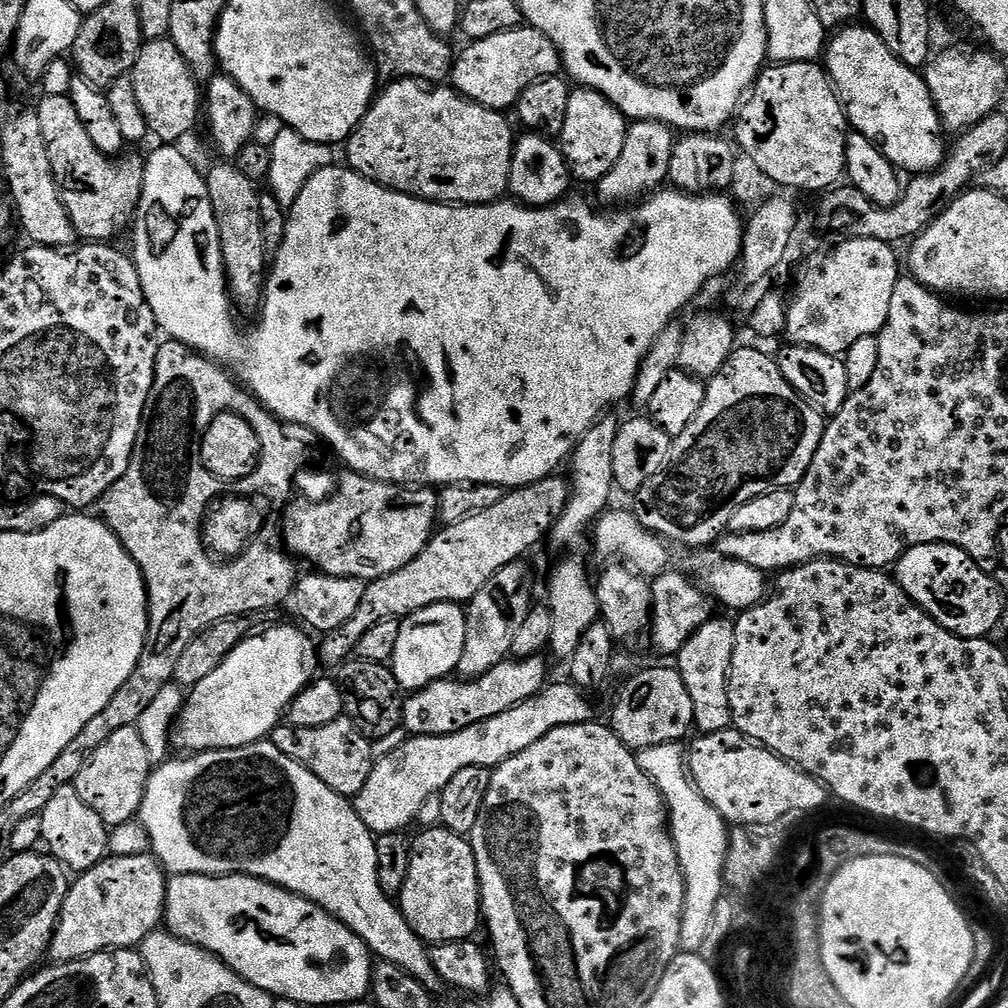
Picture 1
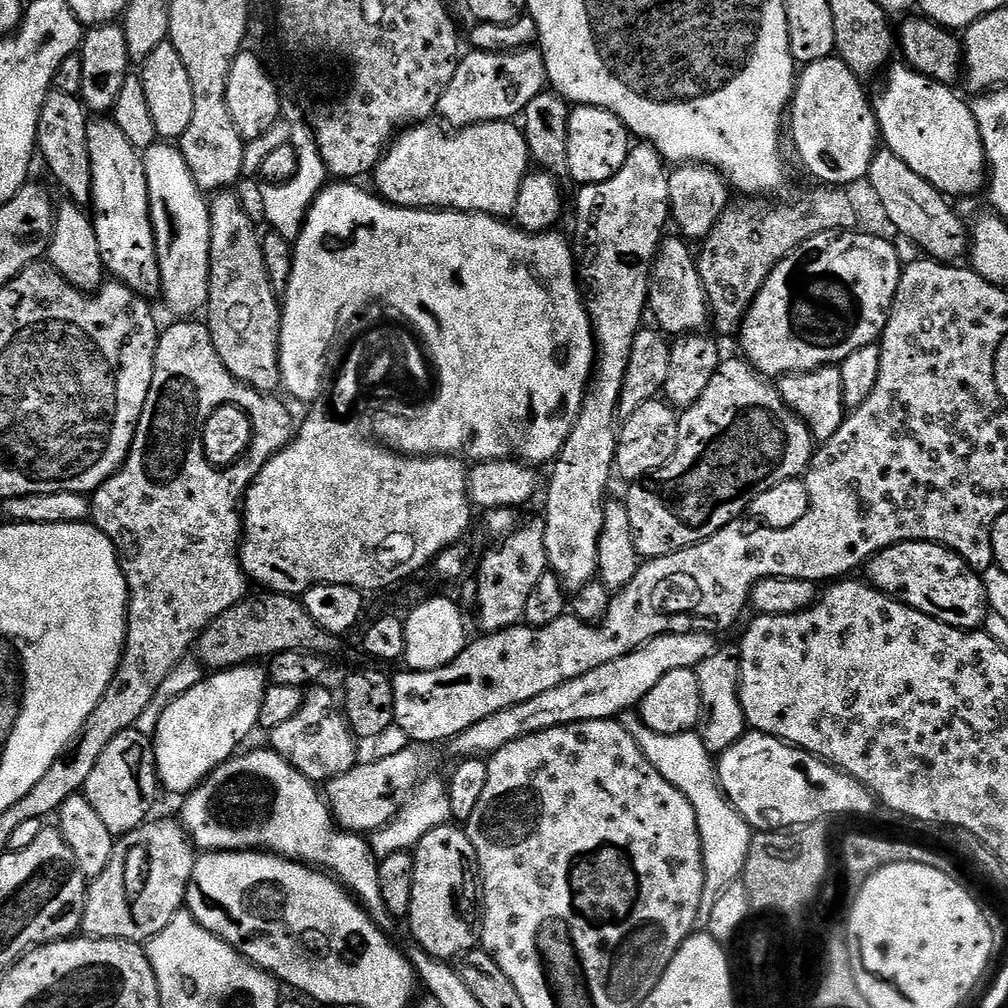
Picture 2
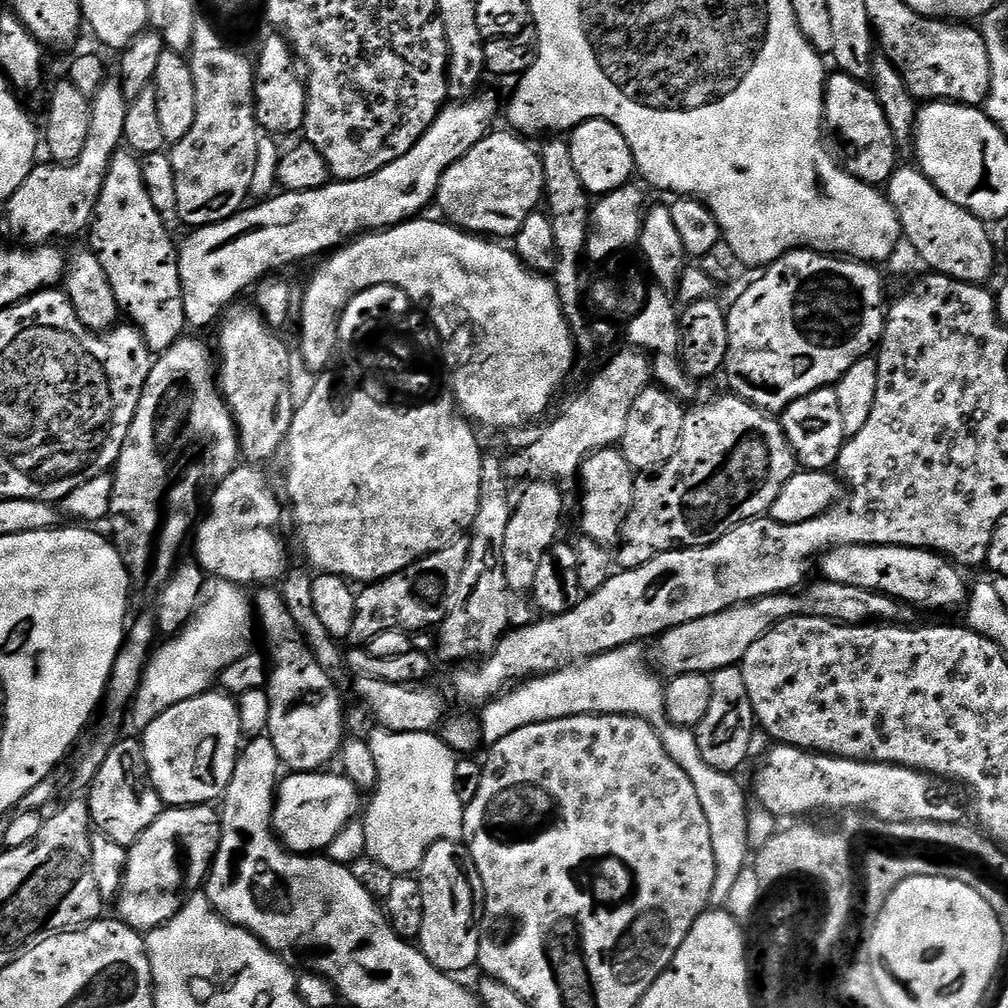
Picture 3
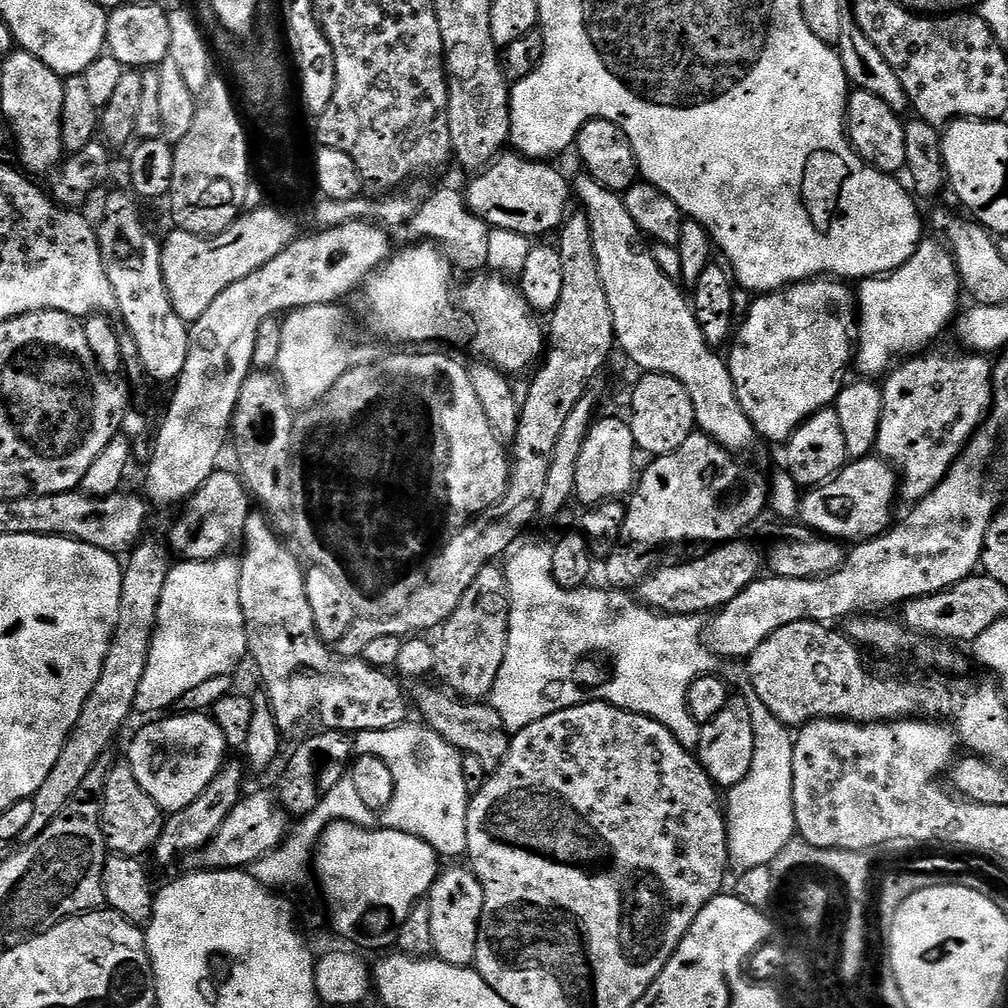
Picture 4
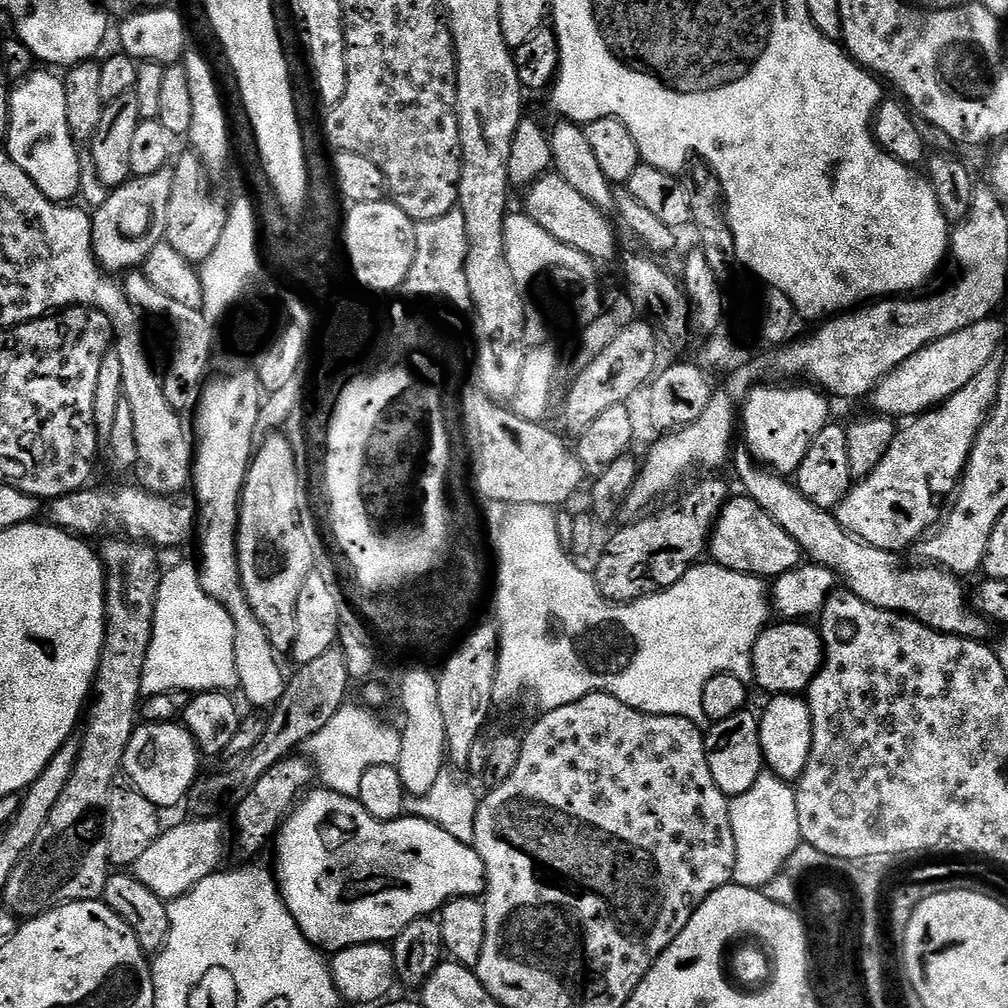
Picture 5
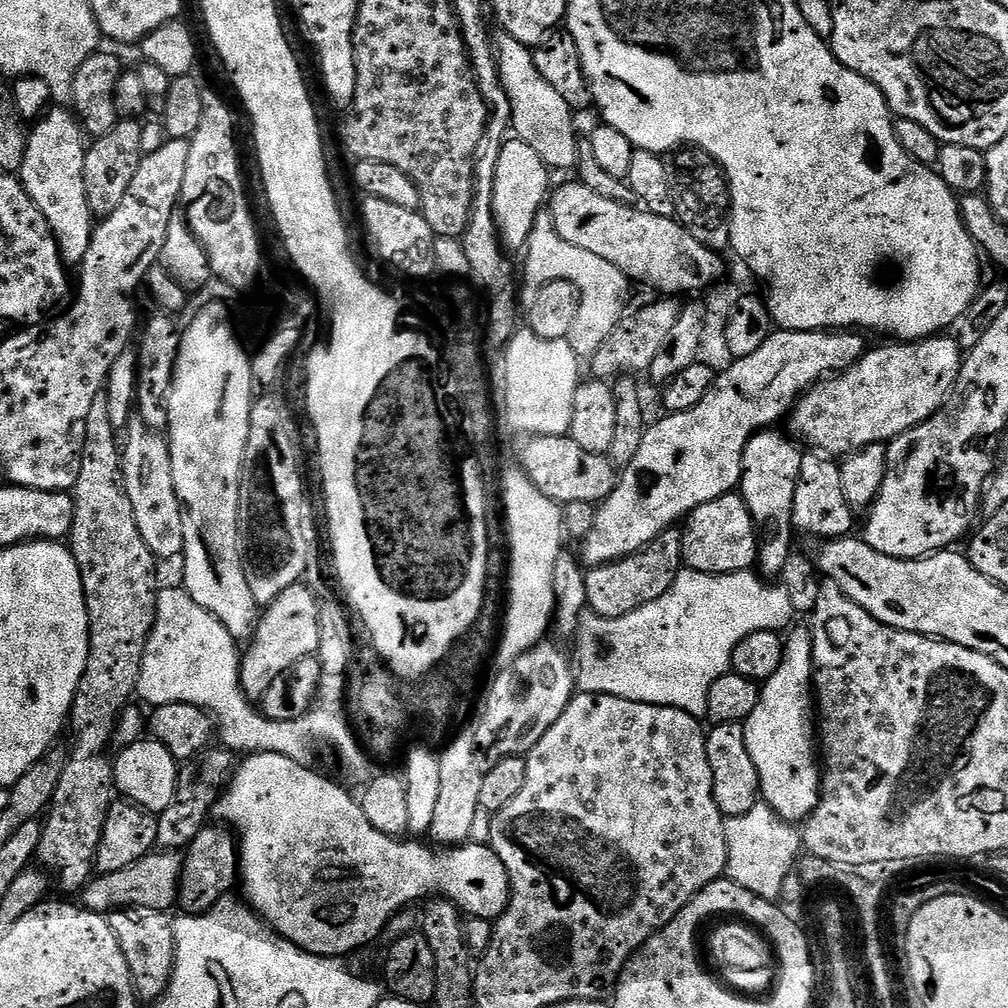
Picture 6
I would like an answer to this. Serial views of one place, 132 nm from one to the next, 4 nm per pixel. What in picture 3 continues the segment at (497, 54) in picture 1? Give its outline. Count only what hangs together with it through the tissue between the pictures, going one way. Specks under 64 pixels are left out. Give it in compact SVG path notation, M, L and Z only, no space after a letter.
M477 91L476 95L469 96L467 100L449 102L443 110L434 118L430 130L418 138L418 142L402 158L390 162L390 166L382 166L374 174L357 180L336 180L323 184L318 190L306 190L305 192L281 191L280 196L273 200L264 200L261 204L245 206L239 212L235 212L230 218L226 218L217 224L207 224L205 228L197 228L189 231L184 244L179 245L178 274L182 282L182 298L184 309L188 319L187 327L208 328L212 323L225 315L226 309L234 304L244 291L259 284L265 277L275 273L278 268L284 268L287 264L296 264L299 260L308 260L319 252L331 253L341 247L345 242L369 232L379 232L386 228L393 228L395 224L403 224L405 220L419 217L420 212L429 203L435 201L436 191L442 182L442 174L454 166L482 138L493 131L496 115L501 115L502 100L492 92Z

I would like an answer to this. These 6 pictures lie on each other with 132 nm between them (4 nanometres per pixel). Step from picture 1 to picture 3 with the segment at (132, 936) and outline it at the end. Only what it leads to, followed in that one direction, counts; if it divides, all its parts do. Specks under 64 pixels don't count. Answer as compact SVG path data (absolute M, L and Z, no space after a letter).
M193 804L186 808L165 810L160 817L134 842L128 849L128 865L124 871L124 886L114 901L115 915L123 924L128 924L135 932L147 934L160 928L170 918L180 912L184 901L189 895L197 891L196 888L208 879L208 872L212 869L212 859L220 845L220 812L212 804Z

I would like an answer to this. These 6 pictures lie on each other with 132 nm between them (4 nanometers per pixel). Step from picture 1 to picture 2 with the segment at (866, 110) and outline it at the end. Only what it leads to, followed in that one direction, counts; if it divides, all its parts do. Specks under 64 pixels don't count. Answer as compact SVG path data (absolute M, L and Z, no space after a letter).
M896 62L887 69L883 77L884 89L880 97L875 97L876 121L880 127L882 144L887 151L894 153L914 174L926 178L945 197L968 196L985 187L986 161L982 134L979 133L978 122L972 113L972 105L963 100L955 91L955 87L940 84L921 72L915 72L903 62Z

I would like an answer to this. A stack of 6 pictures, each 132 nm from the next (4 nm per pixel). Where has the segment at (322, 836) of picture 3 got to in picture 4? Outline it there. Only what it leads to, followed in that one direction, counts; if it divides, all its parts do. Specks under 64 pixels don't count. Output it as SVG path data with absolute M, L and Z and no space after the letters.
M270 791L245 795L230 810L226 822L218 826L216 837L206 847L191 857L191 867L196 870L244 870L255 860L274 851L288 836L290 816L278 803L277 797Z

